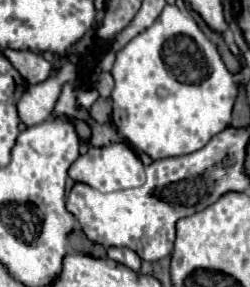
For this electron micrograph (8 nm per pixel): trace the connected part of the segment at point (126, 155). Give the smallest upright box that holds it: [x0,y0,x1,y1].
[69,141,145,193]

